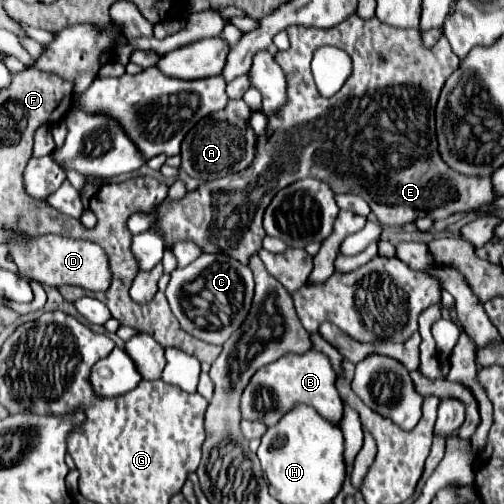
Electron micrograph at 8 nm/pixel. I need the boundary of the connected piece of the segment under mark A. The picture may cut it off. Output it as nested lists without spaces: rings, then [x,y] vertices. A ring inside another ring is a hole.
[[[243,99],[229,101],[223,111],[201,119],[181,143],[181,169],[195,179],[215,179],[247,169],[255,159],[257,137],[249,125],[251,109]]]

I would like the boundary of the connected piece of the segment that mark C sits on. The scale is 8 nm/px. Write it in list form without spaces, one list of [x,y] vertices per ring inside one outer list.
[[[203,253],[187,267],[175,269],[171,273],[171,281],[165,289],[165,295],[183,331],[201,341],[223,345],[229,335],[239,329],[239,325],[249,313],[253,299],[253,273],[247,265],[235,261],[229,255]]]

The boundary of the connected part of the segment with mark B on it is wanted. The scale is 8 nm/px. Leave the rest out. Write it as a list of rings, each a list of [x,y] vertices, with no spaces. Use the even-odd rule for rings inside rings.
[[[311,349],[303,355],[287,353],[281,359],[277,359],[275,363],[261,367],[251,377],[247,389],[243,391],[243,397],[241,397],[243,419],[261,421],[267,427],[271,427],[271,425],[279,423],[279,419],[287,411],[291,411],[291,407],[303,403],[303,405],[311,405],[331,425],[339,427],[343,421],[343,401],[335,387],[335,379],[337,379],[337,375],[335,375],[329,359],[323,353],[319,353],[315,349]]]

